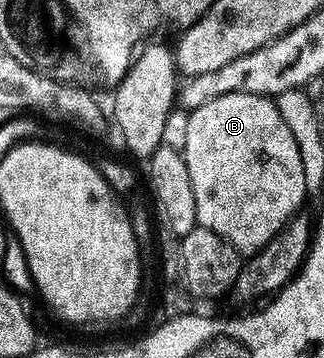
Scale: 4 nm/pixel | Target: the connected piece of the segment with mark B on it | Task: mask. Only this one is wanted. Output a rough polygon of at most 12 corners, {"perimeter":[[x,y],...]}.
{"perimeter":[[274,101],[189,113],[197,223],[256,254],[308,201]]}

